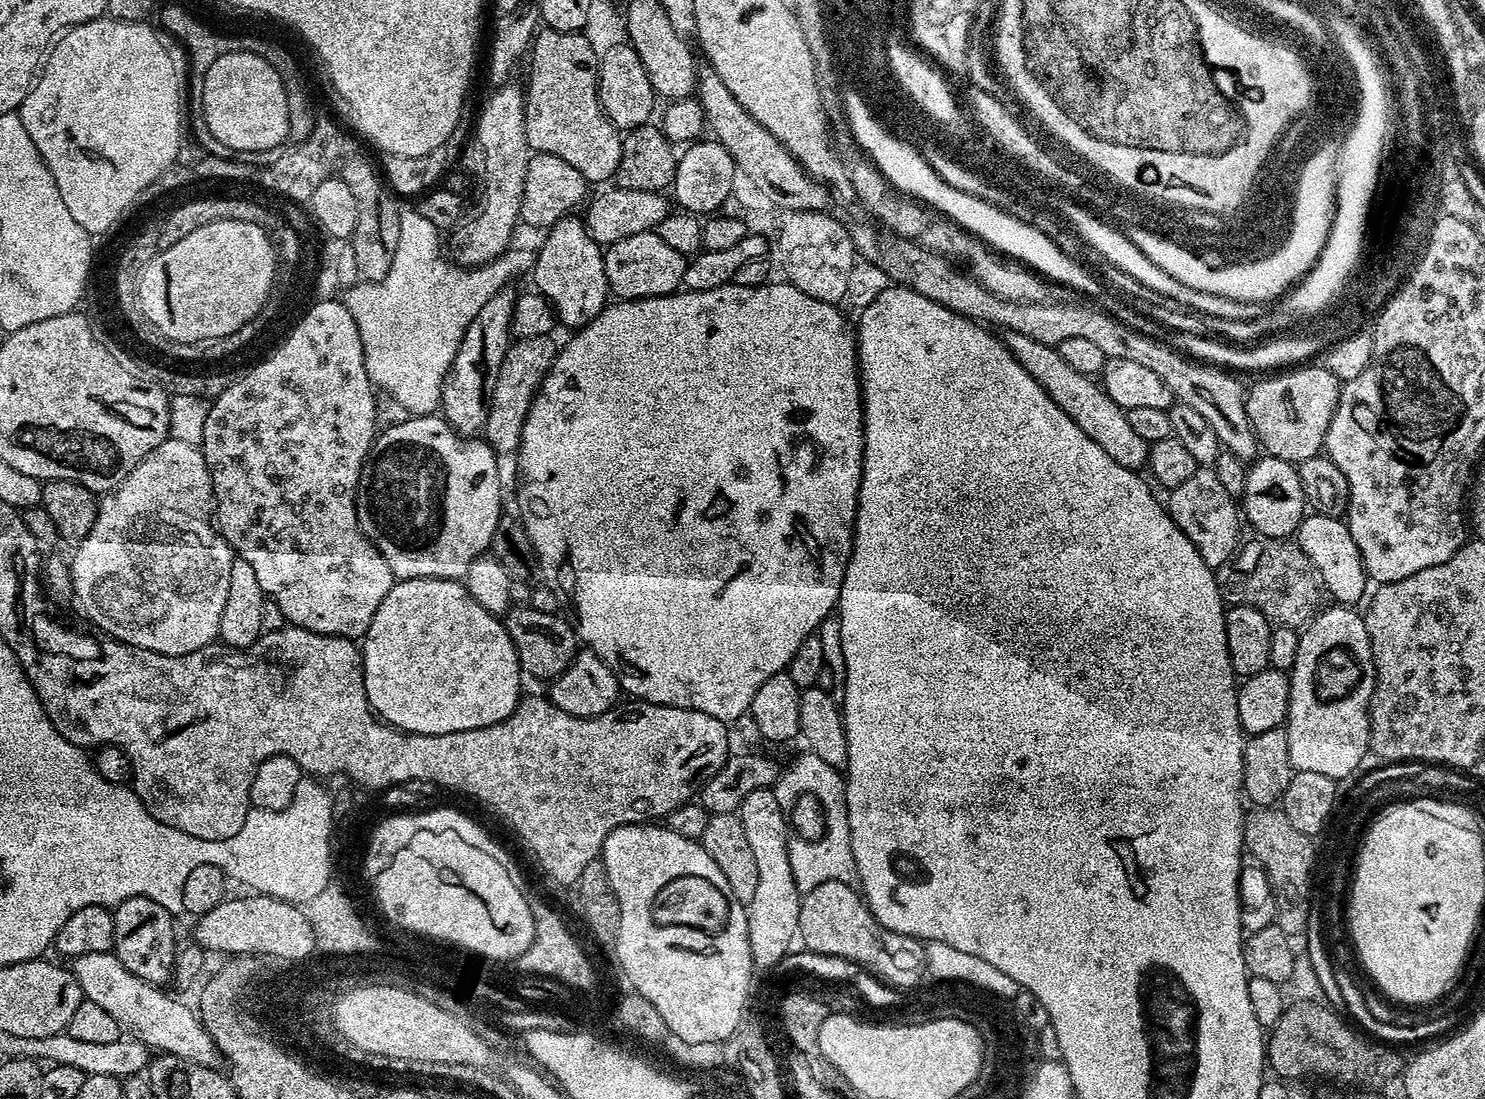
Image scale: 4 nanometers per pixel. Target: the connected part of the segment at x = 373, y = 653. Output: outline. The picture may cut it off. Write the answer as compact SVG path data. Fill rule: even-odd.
M396 580L366 630L362 659L368 707L401 732L437 736L494 726L508 720L522 699L519 658L503 619L482 610L458 580Z

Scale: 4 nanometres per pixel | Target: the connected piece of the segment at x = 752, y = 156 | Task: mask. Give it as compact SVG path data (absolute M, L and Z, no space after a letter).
M711 66L705 67L698 76L698 101L704 109L707 127L715 141L729 151L737 168L746 170L750 178L771 193L770 199L777 209L784 208L788 212L825 211L829 206L829 185L813 180L812 176L782 146L782 142L766 128L762 122L755 120L738 102L738 98L730 92L726 82L722 80Z

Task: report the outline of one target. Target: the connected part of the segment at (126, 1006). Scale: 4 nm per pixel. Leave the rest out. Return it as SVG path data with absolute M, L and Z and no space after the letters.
M115 951L82 954L71 961L70 967L85 1000L102 1006L129 1037L140 1040L148 1049L160 1054L186 1058L195 1064L215 1068L222 1057L214 1038L205 1030L197 1009L164 993L163 987L130 974L117 958Z

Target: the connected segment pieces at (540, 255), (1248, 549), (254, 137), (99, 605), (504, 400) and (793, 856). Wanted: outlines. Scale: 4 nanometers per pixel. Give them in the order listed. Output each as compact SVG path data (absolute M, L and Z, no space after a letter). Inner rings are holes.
M576 214L563 216L559 222L547 229L544 245L536 252L536 265L532 267L530 279L533 280L535 291L548 299L556 319L561 325L565 324L568 330L575 330L589 324L594 317L609 303L608 279L604 269L604 252L601 245L588 232L587 223L580 220Z
M1252 538L1252 541L1250 541L1249 544L1241 543L1238 548L1238 555L1235 557L1235 559L1225 564L1223 568L1219 569L1218 579L1220 581L1220 595L1223 596L1225 605L1235 606L1238 604L1249 604L1252 608L1257 608L1257 610L1268 619L1268 623L1273 626L1279 626L1281 628L1294 628L1297 630L1303 629L1305 625L1307 625L1308 621L1312 619L1314 609L1317 607L1317 605L1315 606L1316 588L1318 592L1318 577L1316 570L1312 567L1310 558L1306 558L1306 554L1302 551L1302 549L1288 538L1283 540Z
M231 52L222 54L210 70L206 70L206 78L202 86L202 102L206 114L206 126L210 126L214 138L225 146L230 146L234 153L240 150L269 150L288 140L288 92L284 89L282 78L274 64L266 62L253 52Z
M171 438L162 441L154 451L146 454L146 458L142 458L142 462L138 462L138 466L130 470L128 477L99 501L94 526L90 526L90 534L86 534L86 538L75 545L76 553L73 554L72 560L70 559L70 592L71 595L76 595L76 600L84 607L85 614L101 628L99 629L101 633L107 634L111 639L121 640L123 644L133 644L139 648L171 656L190 654L194 650L213 643L219 637L222 610L226 610L226 594L230 594L230 566L234 553L232 547L224 541L224 537L220 535L215 523L210 519L212 503L212 479L203 451L195 444ZM142 478L160 478L160 484L174 486L176 494L174 496L142 496Z
M551 335L535 336L509 343L508 353L506 358L502 358L500 373L490 397L488 421L482 429L483 439L488 441L489 446L497 454L504 454L504 452L512 454L519 449L526 414L558 351L558 344L555 344L552 339Z
M807 750L789 766L774 785L778 802L786 810L791 809L795 800L802 795L813 795L821 803L825 812L825 832L818 841L806 841L792 838L788 841L790 868L794 870L796 885L801 894L814 890L822 882L831 880L851 881L856 875L856 863L850 846L850 826L846 814L846 794L844 793L845 777L841 769L830 766L818 758L817 754Z

